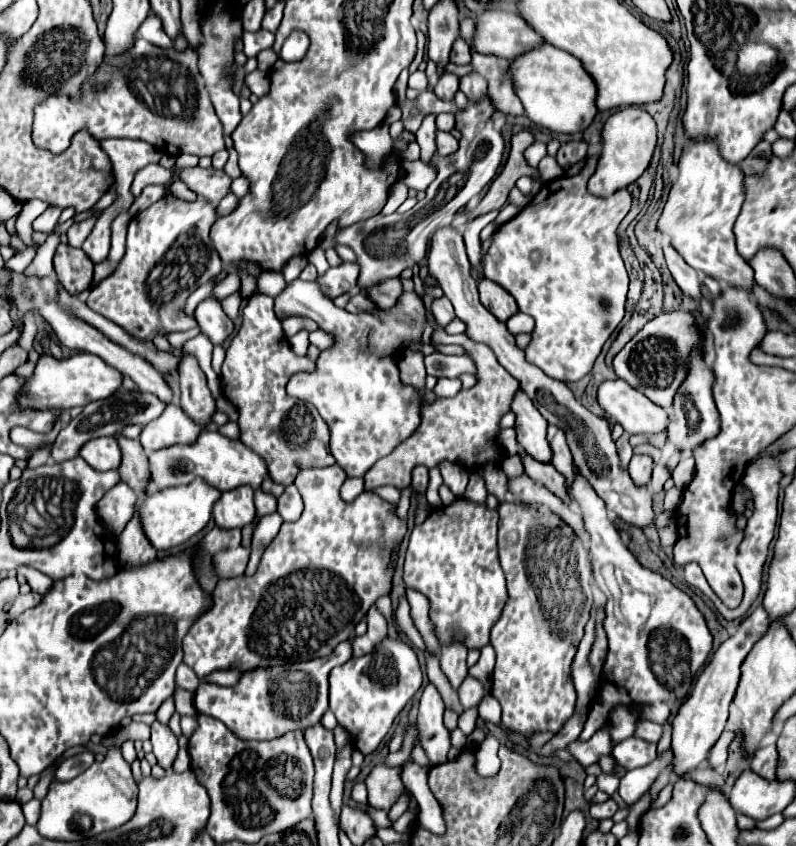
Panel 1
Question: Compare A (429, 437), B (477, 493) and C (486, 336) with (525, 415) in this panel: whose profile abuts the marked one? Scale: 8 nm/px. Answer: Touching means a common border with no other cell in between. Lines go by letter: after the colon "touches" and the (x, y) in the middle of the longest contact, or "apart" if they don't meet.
A: touches (512, 399)
B: apart
C: touches (534, 405)

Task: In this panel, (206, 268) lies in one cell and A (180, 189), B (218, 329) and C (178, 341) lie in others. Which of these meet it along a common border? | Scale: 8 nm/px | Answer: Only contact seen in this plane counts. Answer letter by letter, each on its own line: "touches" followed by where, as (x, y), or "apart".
A: touches (182, 200)
B: touches (195, 319)
C: touches (180, 331)

